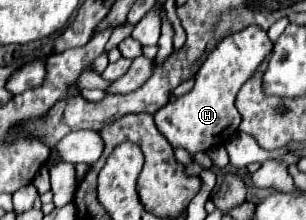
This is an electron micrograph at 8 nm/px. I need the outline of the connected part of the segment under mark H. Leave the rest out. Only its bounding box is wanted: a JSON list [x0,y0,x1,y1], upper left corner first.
[154,26,272,154]

